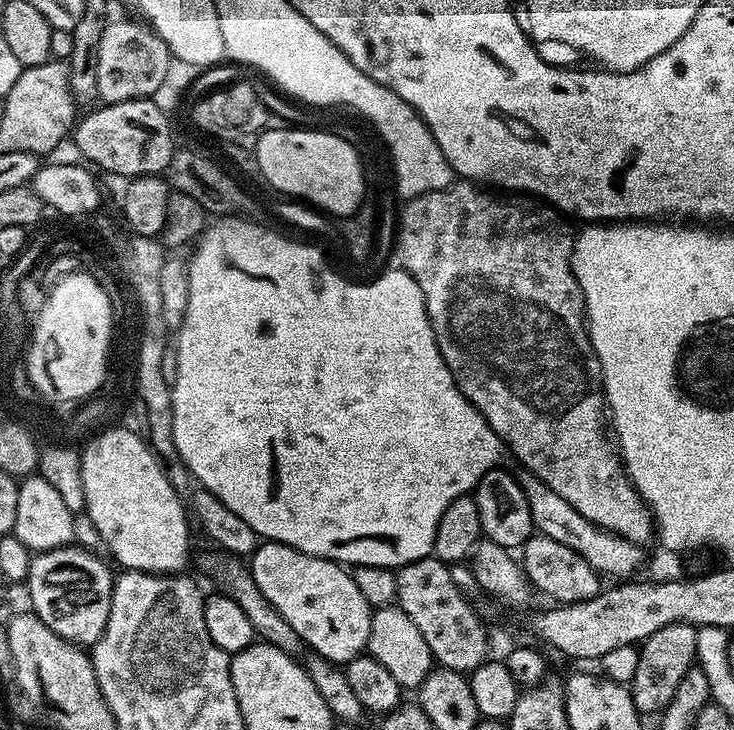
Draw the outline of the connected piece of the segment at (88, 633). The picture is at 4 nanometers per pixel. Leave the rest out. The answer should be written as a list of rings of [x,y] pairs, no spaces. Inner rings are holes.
[[[79,546],[37,552],[30,562],[30,574],[26,581],[34,615],[46,622],[54,634],[81,646],[96,644],[106,630],[106,618],[110,618],[114,572],[96,555],[95,551]]]

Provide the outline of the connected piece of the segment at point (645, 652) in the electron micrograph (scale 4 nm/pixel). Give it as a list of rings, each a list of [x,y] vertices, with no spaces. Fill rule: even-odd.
[[[674,623],[650,634],[639,645],[640,657],[636,660],[636,669],[632,672],[630,691],[634,706],[641,714],[647,712],[663,713],[668,703],[674,698],[674,690],[678,690],[678,682],[682,682],[682,674],[697,663],[697,627],[692,624]]]

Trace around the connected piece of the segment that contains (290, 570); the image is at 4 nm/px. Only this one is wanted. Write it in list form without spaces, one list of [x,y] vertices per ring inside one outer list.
[[[264,542],[250,557],[250,571],[258,590],[315,655],[343,666],[367,649],[374,609],[362,598],[358,582],[345,565],[302,554],[285,544]]]

